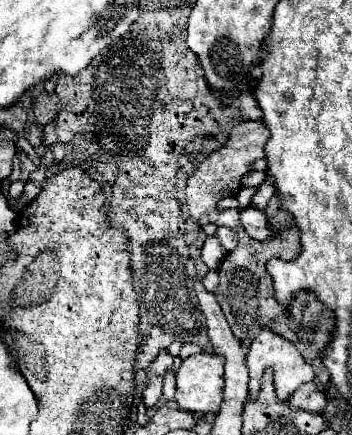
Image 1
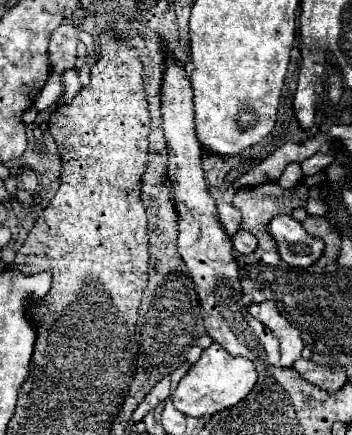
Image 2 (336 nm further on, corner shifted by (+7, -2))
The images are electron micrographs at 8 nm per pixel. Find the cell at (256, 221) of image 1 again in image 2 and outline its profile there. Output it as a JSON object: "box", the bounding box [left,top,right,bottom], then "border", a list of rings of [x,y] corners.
{"box":[268,214,324,268],"border":[[[288,214],[272,218],[268,228],[270,236],[276,240],[280,258],[290,266],[306,268],[314,264],[324,250],[324,242],[320,238],[310,236],[302,228],[302,224]]]}

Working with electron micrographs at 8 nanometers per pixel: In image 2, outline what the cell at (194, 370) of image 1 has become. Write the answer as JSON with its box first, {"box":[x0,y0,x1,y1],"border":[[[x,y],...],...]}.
{"box":[172,342,258,418],"border":[[[214,342],[202,352],[198,362],[194,362],[186,372],[186,376],[180,380],[178,388],[172,394],[174,406],[186,416],[194,416],[194,418],[212,416],[224,408],[238,404],[252,390],[252,386],[256,384],[256,378],[258,378],[258,372],[250,360],[240,356],[234,358]]]}

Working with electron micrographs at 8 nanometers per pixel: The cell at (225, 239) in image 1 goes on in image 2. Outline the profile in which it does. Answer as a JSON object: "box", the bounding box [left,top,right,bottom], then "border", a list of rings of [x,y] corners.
{"box":[232,230,258,254],"border":[[[238,230],[236,236],[232,236],[232,248],[234,248],[234,252],[238,252],[238,254],[250,254],[250,252],[256,250],[256,246],[258,246],[256,236],[252,236],[252,234],[246,232],[246,230]]]}

